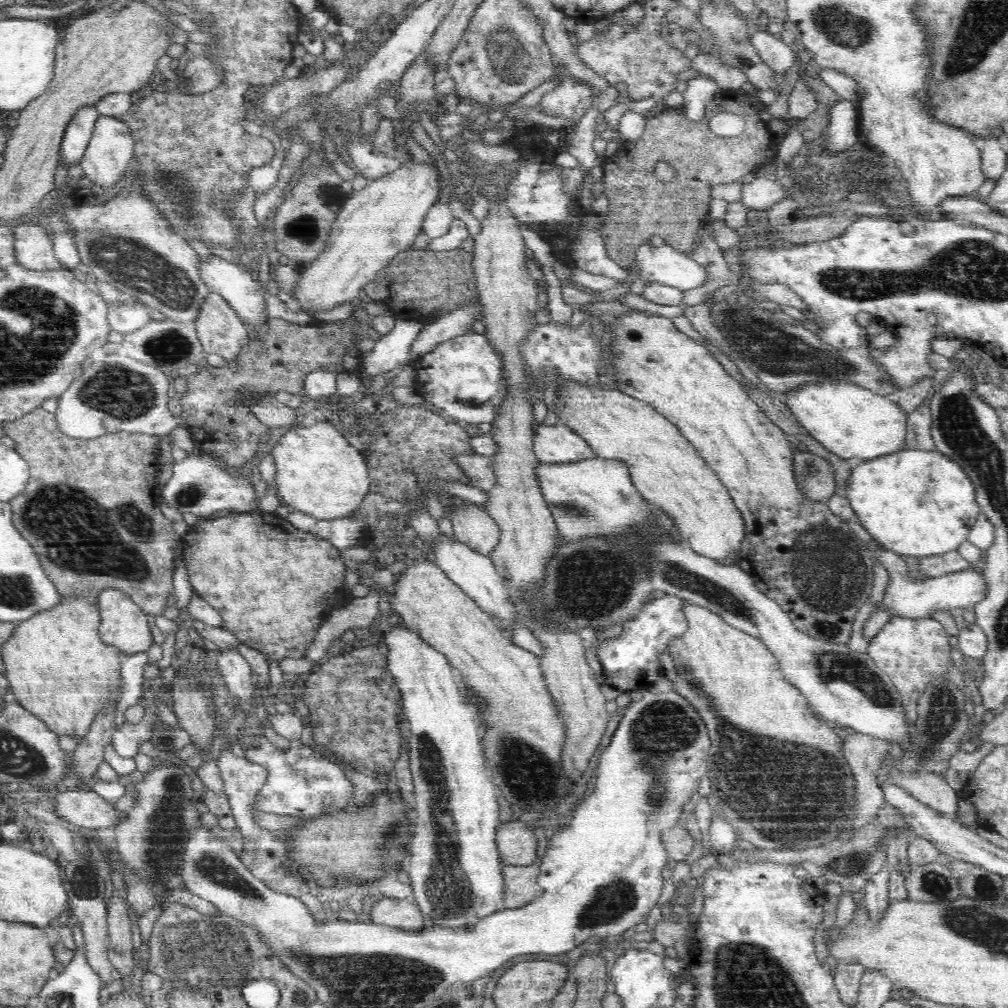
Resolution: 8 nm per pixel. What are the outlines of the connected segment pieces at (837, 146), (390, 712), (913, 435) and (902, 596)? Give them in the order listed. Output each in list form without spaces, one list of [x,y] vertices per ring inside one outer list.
[[[840,99],[831,106],[827,139],[823,142],[825,149],[816,157],[822,154],[838,154],[856,144],[859,135],[859,113],[858,103],[848,99]]]
[[[376,645],[353,649],[350,653],[333,653],[322,661],[316,670],[313,670],[303,680],[305,692],[302,696],[309,710],[312,740],[319,750],[334,752],[340,760],[347,762],[353,768],[365,771],[379,779],[392,780],[392,770],[402,752],[402,734],[400,734],[400,714],[402,714],[402,700],[399,688],[391,672],[386,668],[386,655],[380,652]]]
[[[923,403],[919,409],[910,412],[907,418],[907,433],[904,437],[905,449],[936,451],[931,437],[932,412]]]
[[[852,519],[846,523],[854,531],[860,544],[868,545],[872,554],[890,573],[890,580],[887,581],[886,592],[883,593],[881,601],[881,608],[890,614],[890,618],[920,619],[937,610],[958,614],[963,609],[971,608],[983,599],[985,582],[982,580],[983,569],[981,566],[978,568],[968,567],[958,572],[928,577],[924,580],[912,579],[908,576],[908,567],[906,567],[900,554],[890,550],[882,551],[880,544],[863,527],[859,519]]]

